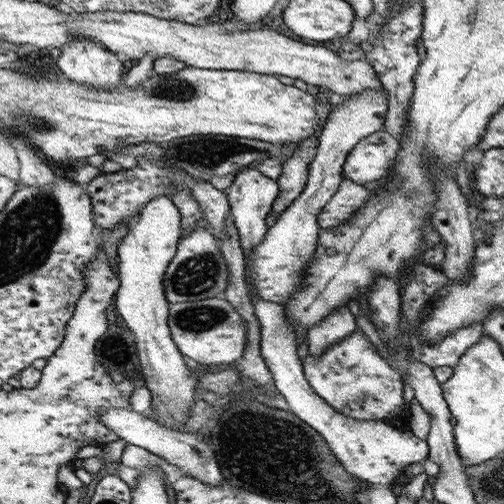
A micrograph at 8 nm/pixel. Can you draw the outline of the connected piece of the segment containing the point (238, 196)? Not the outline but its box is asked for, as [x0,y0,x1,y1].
[225,166,278,258]

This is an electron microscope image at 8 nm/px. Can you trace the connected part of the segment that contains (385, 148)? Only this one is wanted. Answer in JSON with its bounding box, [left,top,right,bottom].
[342,131,399,185]

